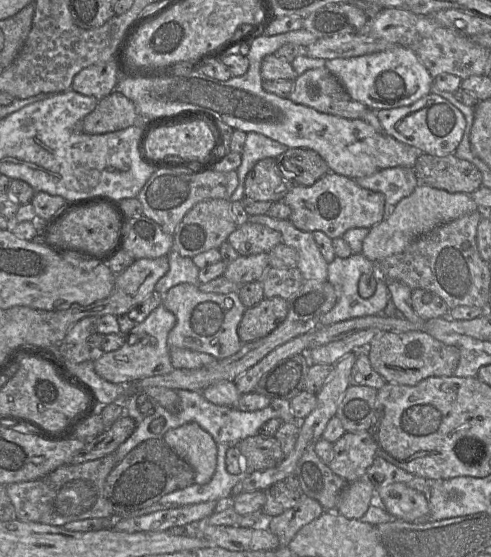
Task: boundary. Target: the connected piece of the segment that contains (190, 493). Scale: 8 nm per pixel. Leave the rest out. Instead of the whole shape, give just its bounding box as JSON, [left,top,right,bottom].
[160,444,243,506]

